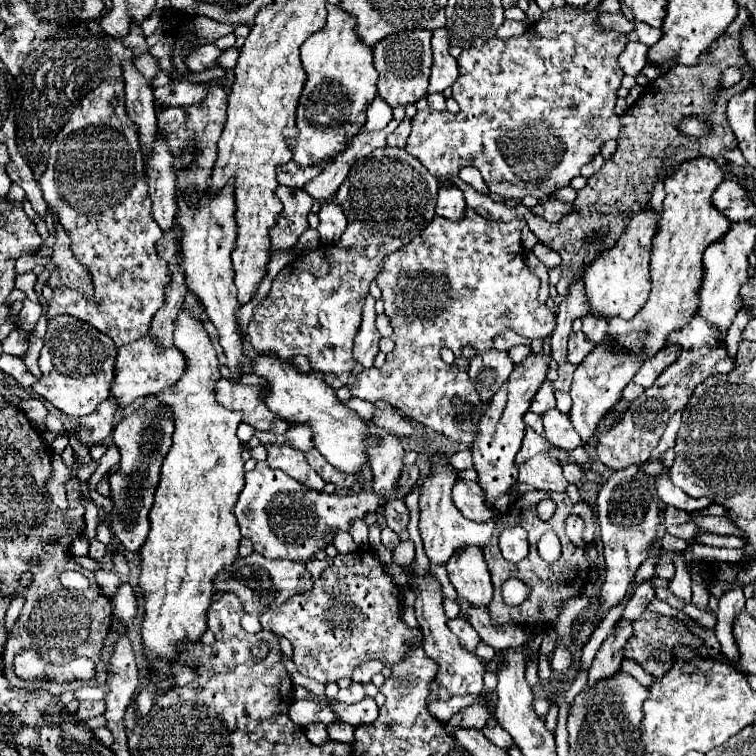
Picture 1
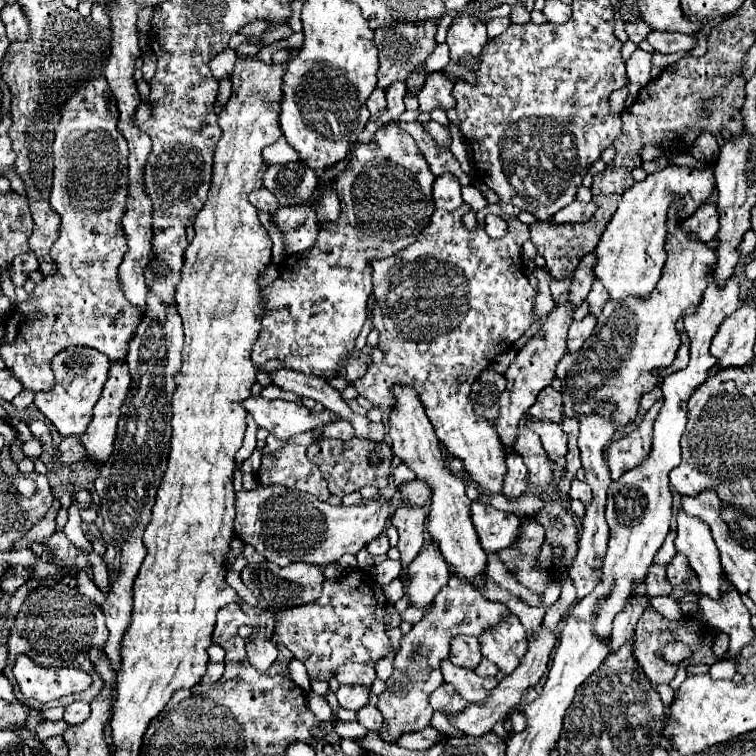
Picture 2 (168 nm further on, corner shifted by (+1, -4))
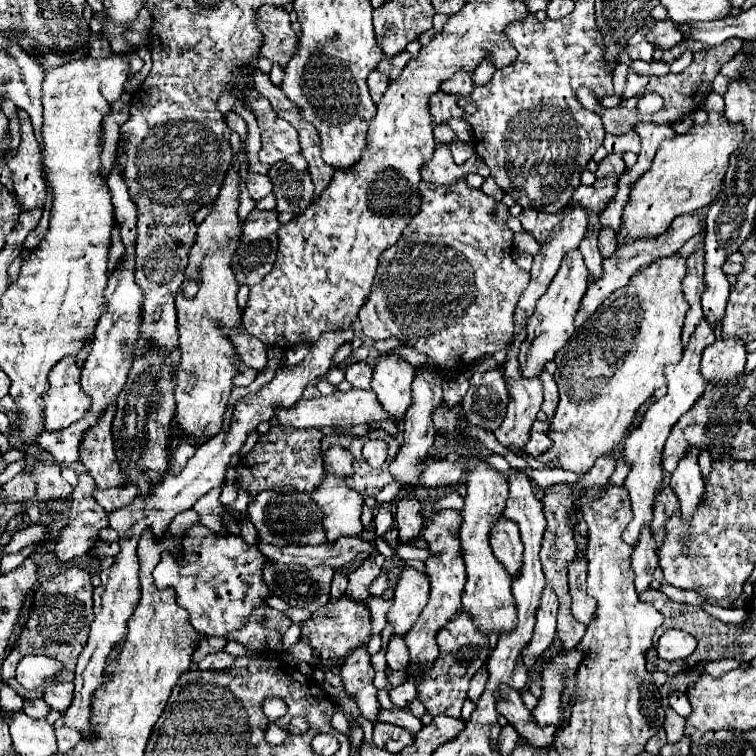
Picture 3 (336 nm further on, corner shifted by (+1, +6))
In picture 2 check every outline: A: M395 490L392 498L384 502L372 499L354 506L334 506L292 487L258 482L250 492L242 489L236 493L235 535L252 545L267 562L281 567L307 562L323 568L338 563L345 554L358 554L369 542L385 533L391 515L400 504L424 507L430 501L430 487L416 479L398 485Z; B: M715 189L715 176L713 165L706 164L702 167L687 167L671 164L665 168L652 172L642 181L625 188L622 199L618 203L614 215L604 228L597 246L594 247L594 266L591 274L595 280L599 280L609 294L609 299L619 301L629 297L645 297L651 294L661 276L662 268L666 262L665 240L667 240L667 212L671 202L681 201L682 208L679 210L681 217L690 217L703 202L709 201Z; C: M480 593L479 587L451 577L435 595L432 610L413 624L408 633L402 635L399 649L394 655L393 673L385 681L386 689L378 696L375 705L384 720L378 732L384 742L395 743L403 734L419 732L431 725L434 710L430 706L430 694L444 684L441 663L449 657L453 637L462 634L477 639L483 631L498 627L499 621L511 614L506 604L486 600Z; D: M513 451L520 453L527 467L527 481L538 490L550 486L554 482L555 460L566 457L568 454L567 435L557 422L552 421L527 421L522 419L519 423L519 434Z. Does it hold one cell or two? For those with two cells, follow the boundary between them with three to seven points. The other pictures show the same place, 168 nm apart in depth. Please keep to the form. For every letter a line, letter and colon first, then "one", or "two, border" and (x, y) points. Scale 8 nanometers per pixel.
A: one
B: one
C: one
D: two, border (527, 421), (526, 424), (539, 437), (541, 446), (546, 454), (554, 461)

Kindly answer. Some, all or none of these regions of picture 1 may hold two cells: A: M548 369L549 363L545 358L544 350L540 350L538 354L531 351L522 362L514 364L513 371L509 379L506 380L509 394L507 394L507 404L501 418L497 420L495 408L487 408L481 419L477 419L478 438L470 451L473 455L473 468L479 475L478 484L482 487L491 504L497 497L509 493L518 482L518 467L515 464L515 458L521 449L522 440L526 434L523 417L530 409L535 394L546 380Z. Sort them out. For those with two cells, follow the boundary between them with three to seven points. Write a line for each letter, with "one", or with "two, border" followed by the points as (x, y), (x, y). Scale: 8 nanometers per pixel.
A: one

